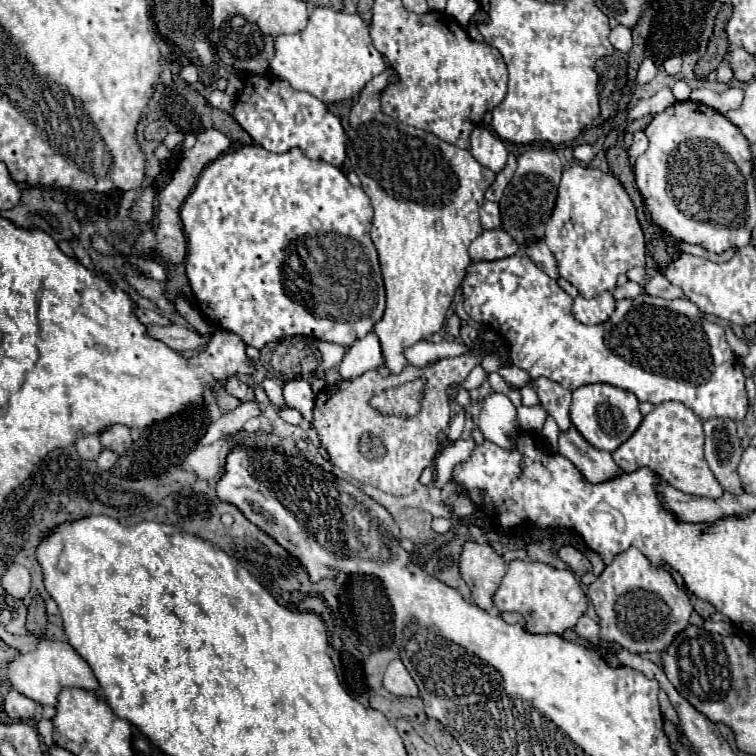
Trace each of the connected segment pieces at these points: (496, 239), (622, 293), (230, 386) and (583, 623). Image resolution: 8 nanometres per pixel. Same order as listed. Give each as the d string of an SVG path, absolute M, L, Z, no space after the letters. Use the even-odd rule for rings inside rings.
M485 230L469 246L473 262L493 262L519 252L519 244L505 230Z
M625 282L623 286L617 286L613 290L613 298L621 300L621 298L637 298L641 294L641 286L635 282Z
M231 376L231 378L227 378L225 390L227 390L231 396L235 396L235 398L239 398L239 400L243 402L243 400L245 400L245 394L247 394L247 384L241 382L237 376Z
M583 614L583 616L579 618L579 622L577 622L577 626L575 626L575 632L577 632L579 636L587 638L587 640L593 642L593 644L599 644L599 640L597 640L599 628L597 628L595 618L591 618L589 614Z

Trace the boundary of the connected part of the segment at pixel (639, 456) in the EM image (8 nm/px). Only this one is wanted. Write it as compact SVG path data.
M681 402L657 404L655 410L643 418L637 432L625 444L621 444L621 448L613 452L613 460L623 472L633 472L641 466L647 466L673 488L685 494L707 498L719 498L723 494L723 486L709 470L703 456L701 418L695 416L693 410L689 410Z

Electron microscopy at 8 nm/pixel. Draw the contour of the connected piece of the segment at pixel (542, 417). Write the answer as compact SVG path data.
M543 404L519 406L517 408L517 420L519 420L521 428L527 430L527 432L541 432L543 426L545 426L547 416L549 416L549 412Z

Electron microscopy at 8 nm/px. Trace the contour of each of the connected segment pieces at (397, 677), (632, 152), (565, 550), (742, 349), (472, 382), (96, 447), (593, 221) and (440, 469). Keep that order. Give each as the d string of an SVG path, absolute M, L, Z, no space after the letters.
M395 658L387 670L385 670L385 678L383 678L383 686L395 694L395 696L417 696L417 684L413 682L411 674L407 672L407 668L403 666L403 662L399 658Z
M635 132L633 134L633 144L627 148L627 154L629 154L629 160L633 162L637 156L641 156L645 150L647 150L647 136L643 132Z
M563 546L559 550L559 558L577 574L585 574L585 572L591 572L591 562L579 552L575 550L573 546Z
M727 328L727 342L729 342L729 346L733 348L733 352L735 352L735 356L737 356L739 360L743 360L743 358L749 354L749 346L747 346L743 340L739 340L739 338L733 334L731 328Z
M475 366L475 368L473 368L473 372L467 376L467 380L465 380L461 386L463 386L463 388L467 388L467 390L477 388L477 386L485 380L485 376L487 376L487 372L483 370L483 366Z
M87 434L87 436L81 436L77 442L75 442L75 448L79 452L81 458L85 460L93 460L99 456L101 452L101 442L99 442L99 436L97 434Z
M579 162L571 164L567 170L563 170L555 208L545 224L543 240L557 260L559 276L569 280L583 298L593 298L605 290L613 290L617 286L619 274L625 274L627 270L631 270L635 266L645 266L645 250L647 250L645 236L639 226L635 206L629 200L625 188L621 186L621 182L615 176L605 174L597 168L587 168Z
M463 438L455 440L455 442L447 442L435 456L435 480L431 482L431 486L441 490L443 484L449 484L453 466L467 460L471 456L473 446L475 446L475 442L465 442Z

